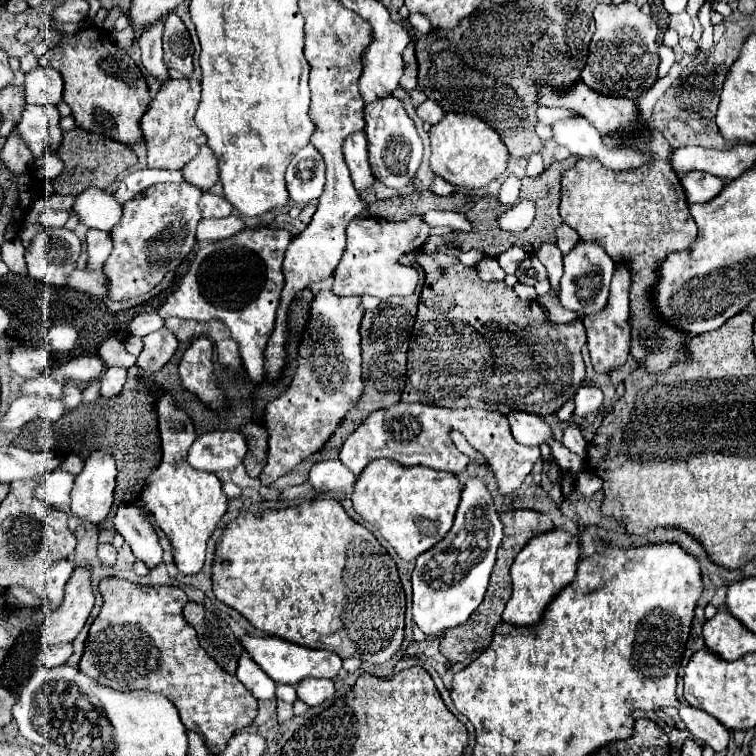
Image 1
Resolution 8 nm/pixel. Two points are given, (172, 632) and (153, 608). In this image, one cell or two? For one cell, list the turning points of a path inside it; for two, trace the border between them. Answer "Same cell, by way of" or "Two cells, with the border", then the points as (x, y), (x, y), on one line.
Same cell, by way of (159, 623)

